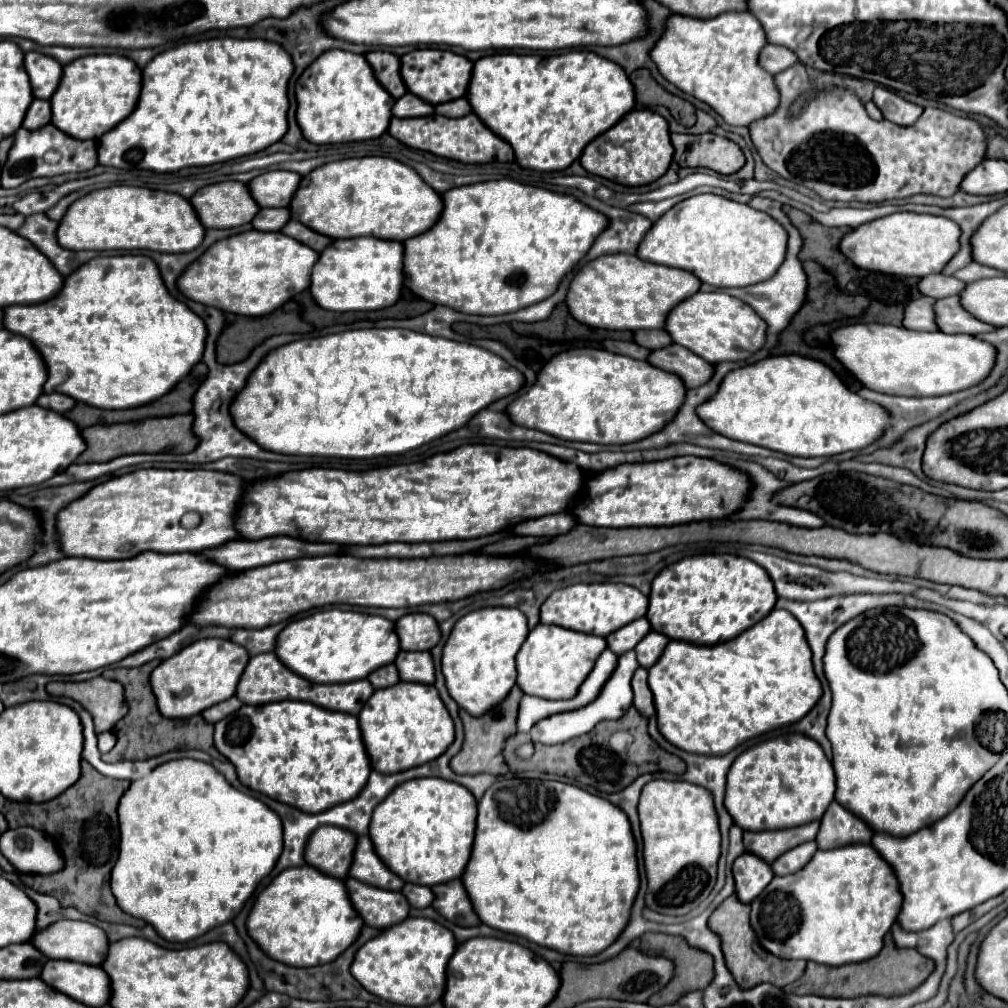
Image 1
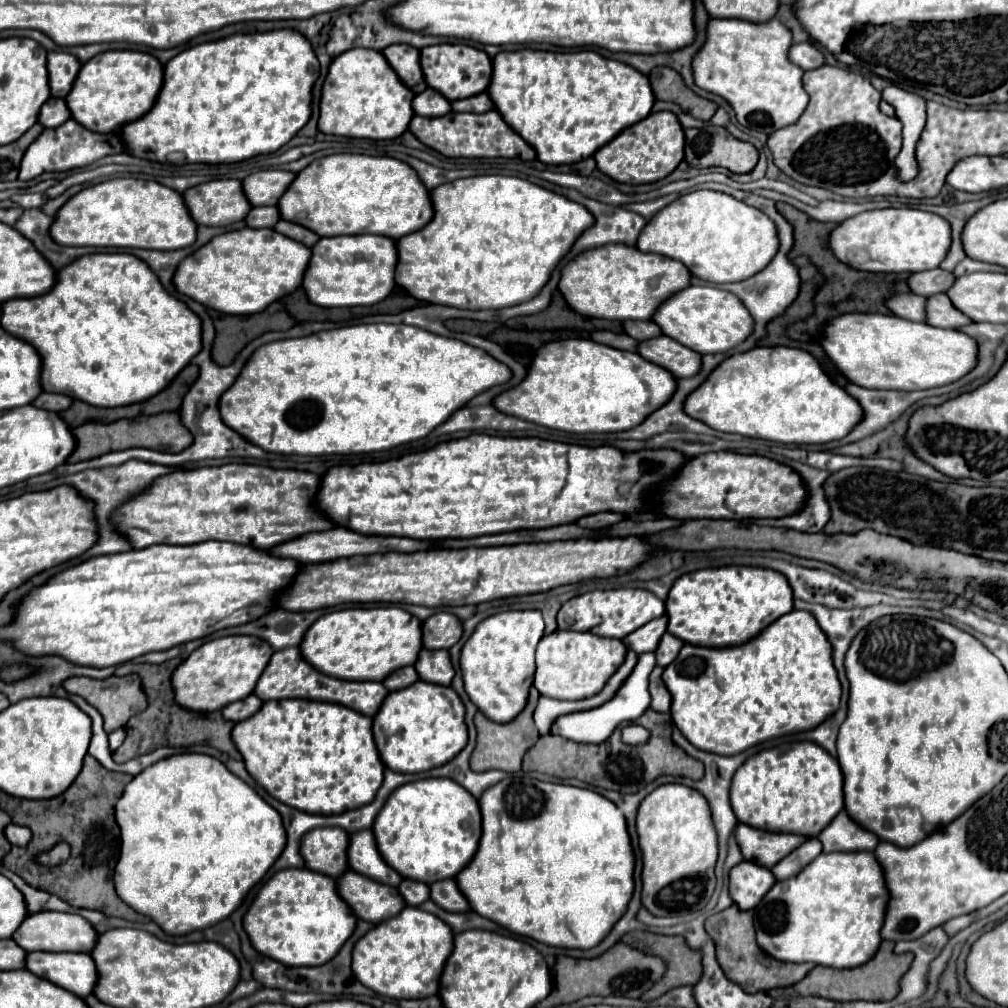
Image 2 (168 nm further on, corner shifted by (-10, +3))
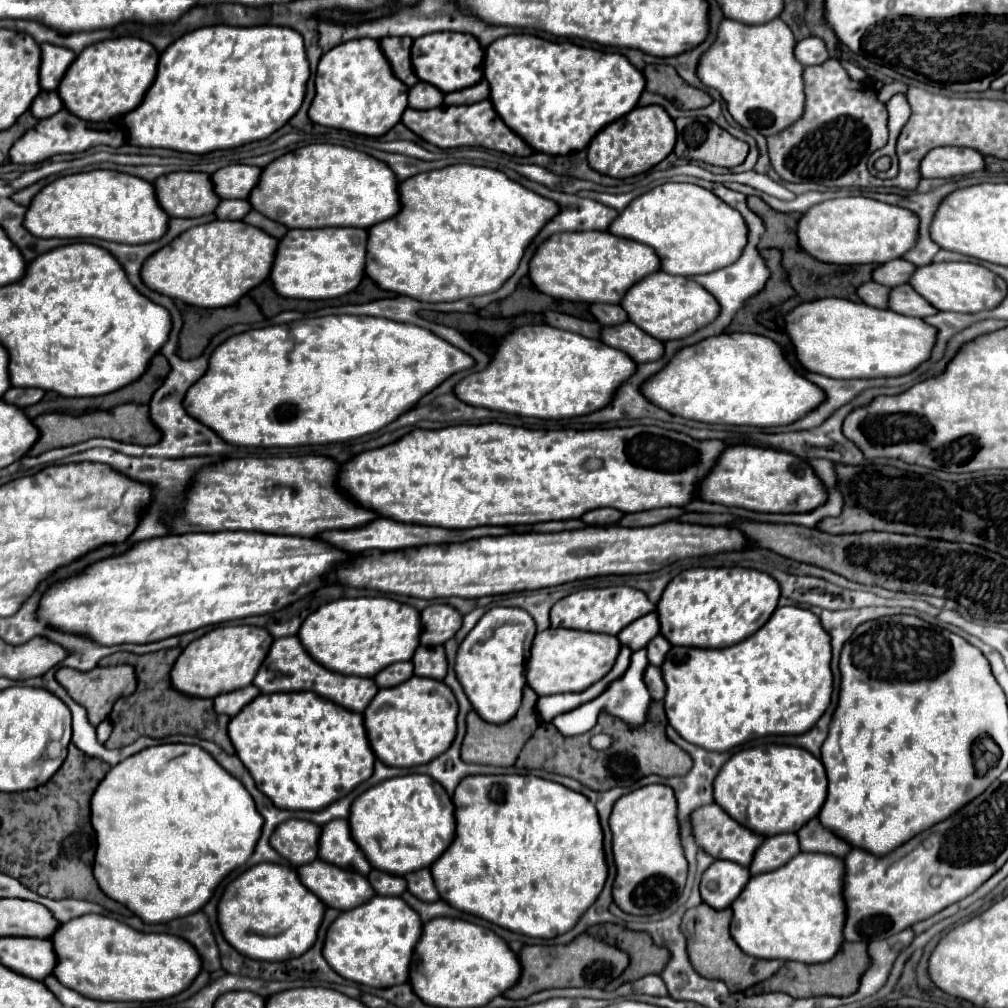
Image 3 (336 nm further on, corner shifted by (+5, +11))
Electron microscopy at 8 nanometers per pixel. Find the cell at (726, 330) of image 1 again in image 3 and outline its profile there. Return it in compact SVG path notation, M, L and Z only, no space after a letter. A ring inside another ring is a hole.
M662 270L636 282L624 294L620 306L626 310L628 320L632 320L638 328L642 328L644 332L648 332L650 336L654 336L662 342L684 338L684 336L692 334L698 328L712 322L718 314L716 298L712 298L712 294L708 294L708 290L704 290L702 286L696 286L696 282L692 282L690 278L672 276Z

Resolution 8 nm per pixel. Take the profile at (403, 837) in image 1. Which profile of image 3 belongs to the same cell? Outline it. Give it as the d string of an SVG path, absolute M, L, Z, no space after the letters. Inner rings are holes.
M410 774L384 780L362 792L350 810L352 840L364 852L372 868L388 874L408 874L428 868L454 840L454 804L446 790L430 776Z

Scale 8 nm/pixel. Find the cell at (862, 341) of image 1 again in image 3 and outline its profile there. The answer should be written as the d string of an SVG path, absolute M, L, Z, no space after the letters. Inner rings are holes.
M818 298L802 302L786 316L786 332L794 344L798 362L828 378L880 378L902 376L930 356L936 328L920 318L878 310L844 298Z

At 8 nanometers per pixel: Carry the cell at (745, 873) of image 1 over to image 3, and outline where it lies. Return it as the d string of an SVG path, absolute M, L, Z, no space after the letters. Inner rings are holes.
M714 860L702 874L702 902L714 910L724 910L740 896L748 880L750 874L744 866L728 860Z

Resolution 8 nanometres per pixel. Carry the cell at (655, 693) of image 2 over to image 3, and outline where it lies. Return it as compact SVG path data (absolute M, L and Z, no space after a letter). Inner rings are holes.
M648 666L646 674L644 674L644 682L646 682L646 686L648 686L654 700L662 700L666 696L666 684L664 684L660 668Z

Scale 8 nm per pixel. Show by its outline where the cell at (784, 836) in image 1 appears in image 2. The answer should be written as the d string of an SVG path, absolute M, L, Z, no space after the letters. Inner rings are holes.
M739 824L735 832L745 860L757 860L761 866L767 868L773 868L779 860L791 854L791 850L795 850L807 840L807 836L801 834L767 832L767 830L751 828L747 824Z

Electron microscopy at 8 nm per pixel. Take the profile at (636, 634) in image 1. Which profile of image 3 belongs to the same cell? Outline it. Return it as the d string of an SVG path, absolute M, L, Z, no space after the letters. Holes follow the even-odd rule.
M652 612L648 614L648 618L640 618L640 622L632 622L632 626L624 630L624 634L618 634L618 640L622 642L622 646L628 646L630 650L640 650L646 648L648 642L658 634L660 634L658 614Z

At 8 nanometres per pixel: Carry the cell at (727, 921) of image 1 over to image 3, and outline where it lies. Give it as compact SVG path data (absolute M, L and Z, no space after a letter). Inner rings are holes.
M700 904L696 908L686 910L686 914L682 916L680 930L688 938L688 944L686 944L688 958L694 966L694 970L700 976L714 978L714 980L724 980L726 986L730 988L730 992L744 992L746 988L770 978L772 974L776 974L776 970L784 964L784 960L758 960L758 958L752 958L752 956L744 954L736 946L736 942L732 940L732 936L728 932L730 918L732 918L730 908L712 910L710 906Z

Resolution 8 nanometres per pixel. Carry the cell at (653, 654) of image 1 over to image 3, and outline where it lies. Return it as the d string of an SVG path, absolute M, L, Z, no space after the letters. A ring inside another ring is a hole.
M656 636L656 638L652 638L652 642L648 644L648 660L650 660L650 664L652 666L662 666L662 662L664 662L664 658L666 658L666 654L668 654L668 650L670 650L670 642L664 638L664 636Z

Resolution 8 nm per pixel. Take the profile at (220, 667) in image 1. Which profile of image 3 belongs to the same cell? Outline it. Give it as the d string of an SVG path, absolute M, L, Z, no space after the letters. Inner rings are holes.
M218 626L184 648L172 668L172 684L182 694L198 698L216 698L236 688L244 688L252 684L272 642L274 638L270 632L258 626Z

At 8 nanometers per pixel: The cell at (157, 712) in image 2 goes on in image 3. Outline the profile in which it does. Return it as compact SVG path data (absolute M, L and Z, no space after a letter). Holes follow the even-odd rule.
M168 648L168 650L160 650L160 652L152 652L152 654L144 654L144 656L136 656L130 652L116 652L110 654L108 658L102 658L98 664L100 666L110 666L110 664L130 664L136 670L136 678L138 678L138 688L132 696L120 698L114 704L114 710L110 714L110 722L114 726L112 736L108 738L106 746L108 748L122 748L128 746L132 742L136 742L140 736L150 736L150 738L164 738L170 734L190 734L190 736L198 736L204 740L212 740L216 742L224 752L234 754L234 746L228 738L228 716L220 716L214 710L214 702L212 700L200 700L194 696L186 696L178 690L172 688L170 682L170 670L176 662L176 658L180 656L182 648ZM202 710L204 710L204 728L202 728ZM220 722L220 724L218 724Z

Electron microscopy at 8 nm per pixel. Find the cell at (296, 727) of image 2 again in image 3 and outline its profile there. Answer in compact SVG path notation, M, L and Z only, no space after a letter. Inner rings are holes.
M314 692L260 694L230 720L228 734L256 786L274 806L286 810L322 810L368 780L374 770L364 716Z

